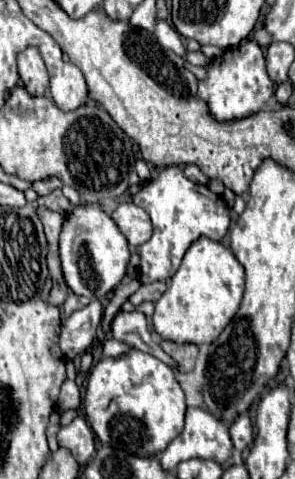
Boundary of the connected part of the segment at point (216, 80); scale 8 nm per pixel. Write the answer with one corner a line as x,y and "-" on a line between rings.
244,39
236,51
224,51
222,57
216,57
208,63
206,67
206,79
198,81
198,95
200,99
204,99
204,103
208,105
210,115
216,121
236,121
236,119
246,119
258,111
266,109
268,99
274,95
274,83
268,79
266,73
266,61
264,61
264,53
260,49
260,45
252,39

